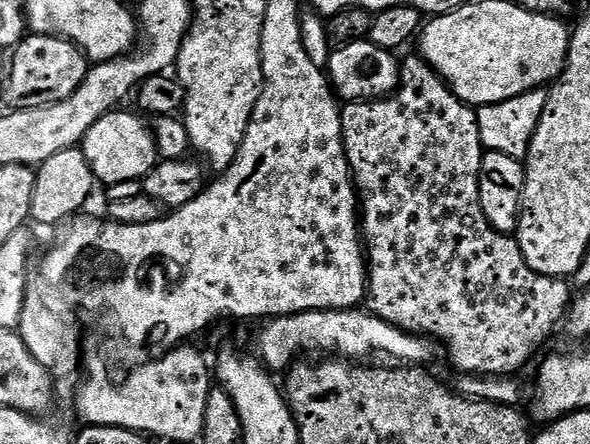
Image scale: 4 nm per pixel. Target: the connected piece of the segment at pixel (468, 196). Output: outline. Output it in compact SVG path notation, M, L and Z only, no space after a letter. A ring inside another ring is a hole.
M414 55L404 61L404 84L393 95L372 101L351 101L343 104L341 110L342 142L360 198L360 232L368 262L369 312L406 333L421 335L427 339L433 339L435 342L443 341L446 344L446 353L450 356L451 363L459 369L459 374L485 375L487 377L517 374L517 369L553 335L554 328L557 325L559 328L563 324L572 304L571 282L560 277L549 277L532 271L532 267L528 267L528 263L520 251L517 240L513 236L497 233L488 223L488 219L480 207L478 176L484 150L480 139L477 112L465 101L459 99L444 78L420 55Z

